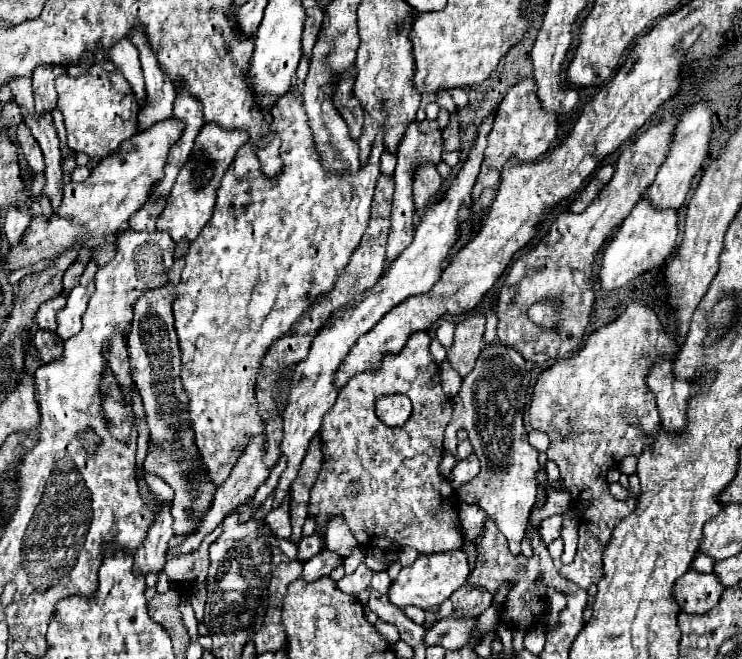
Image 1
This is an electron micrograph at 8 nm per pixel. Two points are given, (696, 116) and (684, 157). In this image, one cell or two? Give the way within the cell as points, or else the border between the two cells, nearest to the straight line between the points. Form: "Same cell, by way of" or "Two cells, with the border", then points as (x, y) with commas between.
Same cell, by way of (680, 140)

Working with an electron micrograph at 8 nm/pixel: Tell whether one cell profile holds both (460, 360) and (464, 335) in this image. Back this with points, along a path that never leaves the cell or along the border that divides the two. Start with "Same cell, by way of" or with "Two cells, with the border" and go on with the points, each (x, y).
Same cell, by way of (459, 347)

